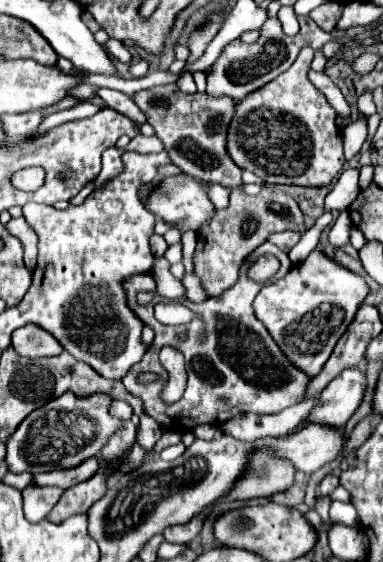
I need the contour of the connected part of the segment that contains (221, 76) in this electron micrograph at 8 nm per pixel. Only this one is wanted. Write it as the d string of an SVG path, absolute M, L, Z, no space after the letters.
M300 16L300 32L296 36L286 36L282 32L282 26L278 18L270 18L262 26L262 36L258 38L256 44L244 44L240 40L230 42L222 56L212 64L212 72L208 74L208 94L210 96L228 96L232 100L246 98L250 92L258 90L260 86L268 84L274 80L278 74L288 70L292 62L296 60L300 48L310 46L314 50L322 48L332 36L324 32L310 16Z

